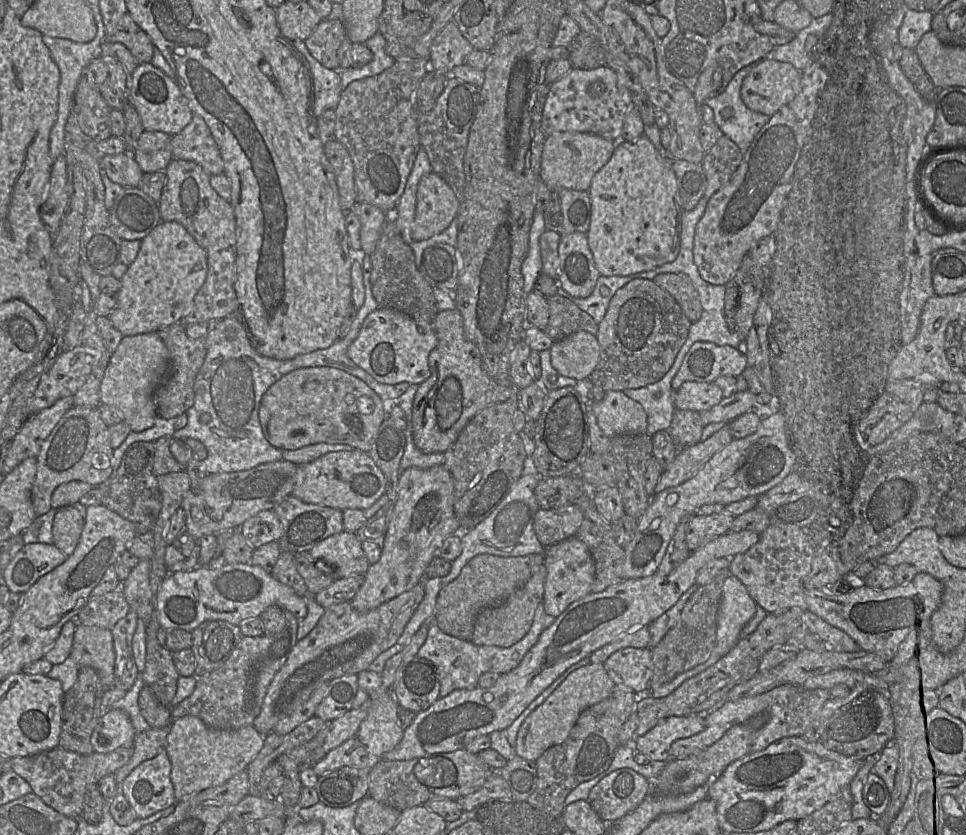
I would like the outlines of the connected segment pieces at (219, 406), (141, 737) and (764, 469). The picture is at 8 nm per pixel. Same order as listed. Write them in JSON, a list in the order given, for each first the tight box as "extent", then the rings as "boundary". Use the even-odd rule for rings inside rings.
[{"extent":[113,253,412,474],"boundary":[[[357,253],[363,268],[365,301],[357,312],[348,334],[337,339],[330,347],[311,353],[298,355],[289,360],[277,360],[258,354],[252,347],[243,325],[234,317],[228,316],[219,321],[216,328],[206,337],[207,354],[194,383],[195,402],[187,411],[188,423],[179,431],[175,429],[177,417],[164,419],[156,417],[154,425],[141,432],[130,432],[122,444],[113,450],[113,471],[119,468],[126,449],[134,442],[155,442],[162,436],[175,439],[193,438],[202,442],[208,452],[207,458],[200,461],[200,470],[208,474],[239,472],[252,469],[260,464],[287,460],[296,465],[313,462],[329,453],[343,450],[355,450],[347,444],[316,443],[296,450],[281,450],[269,443],[265,438],[259,419],[259,410],[264,393],[284,375],[295,369],[307,367],[335,367],[359,378],[379,395],[383,406],[396,403],[412,384],[400,382],[383,384],[357,366],[347,355],[348,347],[357,338],[365,318],[379,308],[370,283],[371,263],[369,256]],[[202,413],[209,413],[211,420],[207,424],[199,421]]]},{"extent":[114,725,170,792],"boundary":[[[170,725],[163,728],[149,728],[144,732],[138,732],[130,760],[114,774],[118,792],[121,783],[138,765],[154,758],[162,749],[166,749],[166,740],[169,732]]]},{"extent":[622,408,796,579],"boundary":[[[772,408],[763,413],[753,434],[732,439],[715,453],[690,479],[654,494],[637,520],[632,540],[623,548],[622,579],[648,577],[656,573],[677,525],[698,513],[704,504],[729,504],[750,496],[762,496],[796,470],[796,454],[791,448],[783,413]]]}]

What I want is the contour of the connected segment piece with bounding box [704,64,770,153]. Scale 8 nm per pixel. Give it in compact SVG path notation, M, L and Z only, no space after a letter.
M755 64L740 69L725 90L704 103L714 112L714 123L745 153L770 116L750 110L741 98L741 87Z

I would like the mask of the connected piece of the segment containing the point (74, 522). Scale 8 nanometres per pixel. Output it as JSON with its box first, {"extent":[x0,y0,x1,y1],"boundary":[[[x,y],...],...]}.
{"extent":[52,506,85,557],"boundary":[[[73,506],[58,509],[52,525],[53,544],[67,557],[75,551],[85,520]]]}

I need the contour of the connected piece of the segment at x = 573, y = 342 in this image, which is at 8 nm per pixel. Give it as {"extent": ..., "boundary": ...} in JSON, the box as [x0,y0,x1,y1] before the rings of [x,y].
{"extent":[550,332,600,381],"boundary":[[[576,332],[550,347],[551,364],[562,376],[578,381],[588,380],[600,357],[600,346],[595,335]]]}

